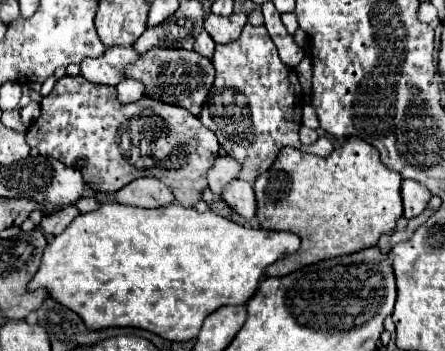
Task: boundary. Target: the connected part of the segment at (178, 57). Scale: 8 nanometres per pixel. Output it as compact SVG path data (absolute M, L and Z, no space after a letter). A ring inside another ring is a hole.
M149 49L147 53L139 55L139 61L135 65L127 65L127 77L141 81L145 85L145 97L179 105L187 109L193 115L199 115L199 109L203 107L203 101L207 99L207 93L215 79L213 63L195 53L185 49Z

